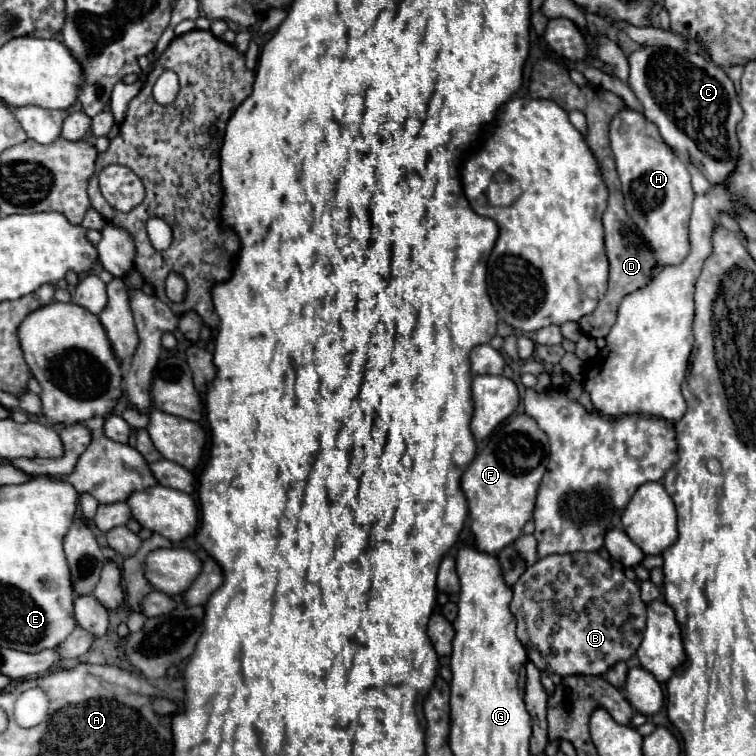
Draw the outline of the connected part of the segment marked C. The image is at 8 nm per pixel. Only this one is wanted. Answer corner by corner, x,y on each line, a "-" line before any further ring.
640,48
630,58
630,76
632,90
636,98
644,106
644,116
654,122
664,138
664,142
680,156
688,156
690,162
694,162
700,172
710,180
710,184
724,182
726,176
734,170
738,160
738,138
736,138
736,124
742,120
742,108
736,98
736,90
728,74
708,62
708,58
694,54
694,52
676,52
672,48

